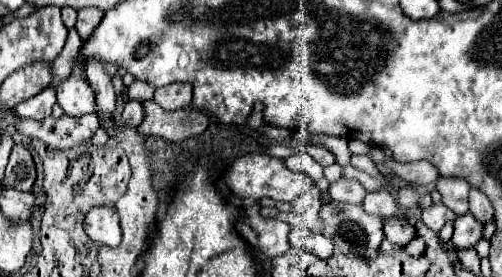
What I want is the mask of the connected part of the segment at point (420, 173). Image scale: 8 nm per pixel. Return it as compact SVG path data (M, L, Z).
M387 159L378 166L379 172L384 176L399 176L409 185L431 185L437 177L439 171L437 167L427 161L415 161L415 163L397 163L393 159Z

